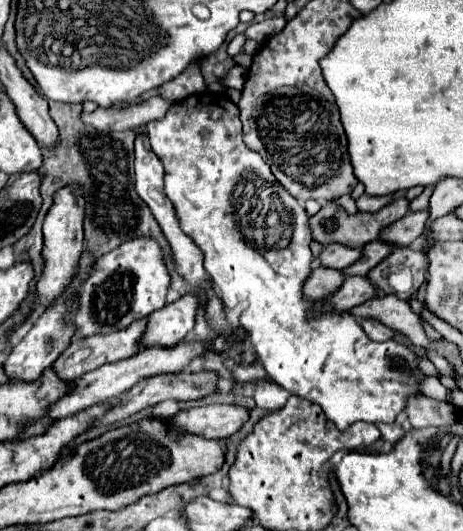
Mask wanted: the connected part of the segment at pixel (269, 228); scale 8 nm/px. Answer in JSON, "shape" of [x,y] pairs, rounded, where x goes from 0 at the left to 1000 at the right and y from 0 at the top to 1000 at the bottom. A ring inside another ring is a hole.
{"shape":[[[423,177],[423,181],[406,181],[397,185],[393,192],[380,192],[367,207],[367,215],[359,215],[359,222],[346,222],[346,226],[328,226],[320,230],[320,256],[324,256],[324,275],[333,282],[333,290],[350,301],[354,309],[354,320],[359,320],[359,369],[367,373],[367,380],[376,384],[380,392],[380,407],[384,407],[384,418],[389,418],[389,429],[415,448],[415,456],[441,475],[441,505],[445,512],[454,516],[454,524],[462,527],[467,535],[467,546],[475,546],[475,561],[484,569],[484,576],[492,580],[514,580],[518,584],[518,606],[523,606],[523,618],[531,618],[540,625],[540,637],[553,652],[553,670],[562,674],[575,704],[596,719],[605,723],[609,731],[618,731],[626,742],[644,746],[644,750],[657,750],[665,757],[678,757],[687,761],[704,787],[717,791],[726,798],[730,810],[747,810],[747,802],[756,802],[760,795],[773,795],[773,791],[786,791],[786,795],[855,795],[860,783],[877,772],[877,757],[886,746],[907,746],[907,719],[920,716],[920,704],[903,693],[907,685],[907,670],[877,648],[864,648],[864,644],[803,644],[790,625],[782,621],[778,606],[765,603],[765,595],[756,595],[752,588],[743,591],[721,591],[713,584],[708,573],[691,569],[691,565],[661,565],[652,557],[652,535],[657,527],[665,524],[670,516],[670,493],[674,493],[674,475],[670,475],[670,456],[674,456],[674,433],[670,433],[670,411],[652,388],[648,377],[639,377],[587,328],[583,313],[570,305],[570,298],[536,279],[527,267],[523,267],[523,234],[518,234],[518,222],[514,222],[514,200],[492,188],[492,181],[484,177]],[[665,580],[678,580],[678,584],[691,584],[691,591],[683,591],[678,599],[683,603],[657,603],[661,599],[661,588]]]}

